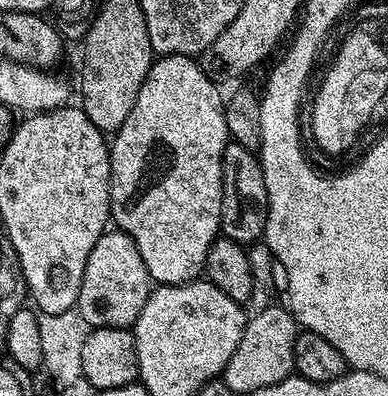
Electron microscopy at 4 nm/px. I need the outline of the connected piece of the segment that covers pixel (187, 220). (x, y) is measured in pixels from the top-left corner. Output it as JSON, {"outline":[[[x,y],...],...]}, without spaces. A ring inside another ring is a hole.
{"outline":[[[158,56],[148,70],[144,82],[140,86],[140,94],[136,94],[136,103],[132,106],[132,114],[124,118],[124,126],[113,133],[110,144],[110,214],[113,223],[121,231],[127,232],[136,242],[136,250],[140,250],[140,258],[144,258],[144,266],[148,270],[151,281],[155,285],[188,284],[191,280],[199,279],[203,275],[208,250],[212,242],[220,235],[220,202],[222,201],[222,159],[228,141],[231,139],[225,126],[224,96],[221,96],[219,85],[204,74],[193,56]]]}

